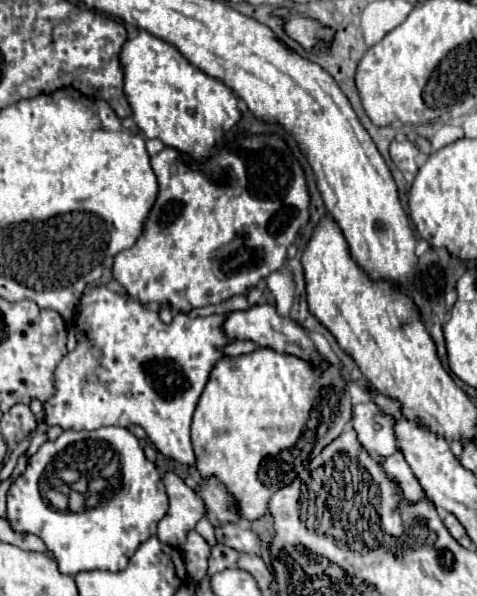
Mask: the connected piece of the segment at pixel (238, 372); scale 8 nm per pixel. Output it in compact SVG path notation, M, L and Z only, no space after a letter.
M259 348L241 358L225 356L213 368L193 414L191 442L195 450L195 468L201 480L209 480L211 476L217 478L235 498L237 506L233 510L241 518L253 522L267 512L269 496L279 488L289 486L297 478L297 472L307 468L307 464L343 432L349 420L351 398L347 382L337 366L329 364L319 374L319 370L311 368L309 362L289 354L279 354L271 348Z

